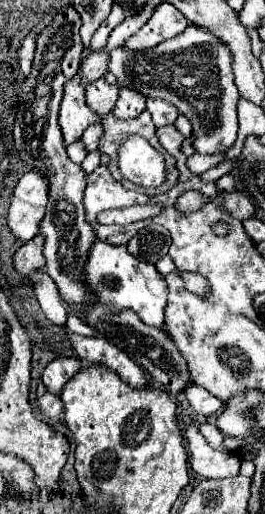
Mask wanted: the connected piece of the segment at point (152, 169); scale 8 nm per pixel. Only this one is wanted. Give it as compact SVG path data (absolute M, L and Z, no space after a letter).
M129 136L117 152L117 166L123 178L137 186L159 186L165 180L163 156L141 136Z

